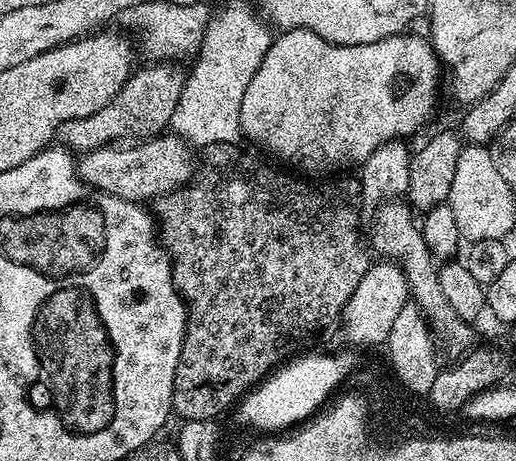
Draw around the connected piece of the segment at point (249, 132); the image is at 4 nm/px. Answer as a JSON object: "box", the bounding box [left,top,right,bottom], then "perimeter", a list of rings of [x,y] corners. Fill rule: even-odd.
{"box":[241,27,443,169],"perimeter":[[[304,27],[299,29],[286,29],[278,32],[272,38],[270,49],[263,57],[254,78],[244,92],[242,103],[241,131],[246,138],[248,136],[261,149],[266,149],[273,157],[286,161],[289,165],[298,165],[301,169],[325,169],[329,161],[333,165],[349,165],[352,161],[363,163],[370,153],[374,153],[378,147],[388,141],[398,139],[409,139],[412,133],[417,133],[433,117],[437,109],[437,88],[441,85],[441,73],[443,77],[443,66],[437,60],[437,52],[433,50],[432,40],[424,36],[416,37],[412,31],[397,33],[383,41],[375,43],[363,43],[362,45],[331,45],[319,35],[307,31]]]}

